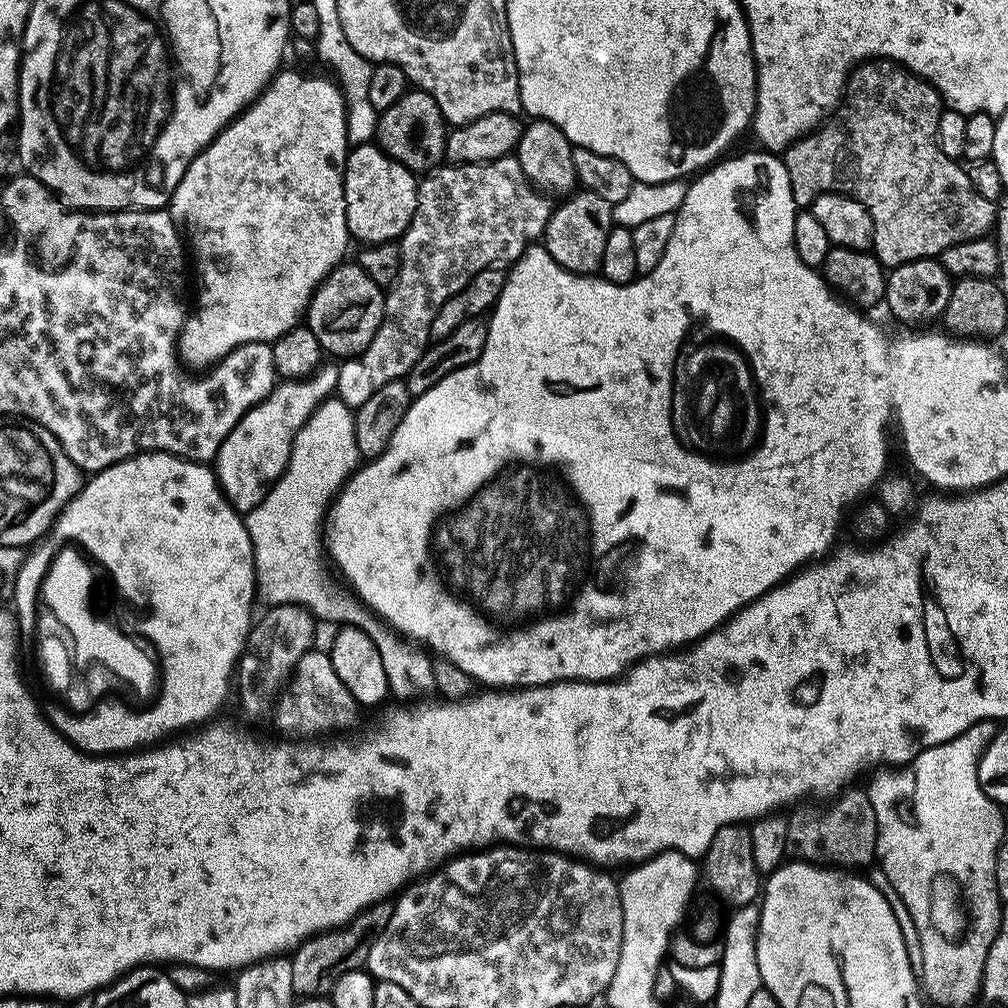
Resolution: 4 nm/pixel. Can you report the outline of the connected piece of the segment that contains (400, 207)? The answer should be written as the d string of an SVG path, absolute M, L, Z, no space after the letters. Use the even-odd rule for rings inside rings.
M379 143L357 144L344 163L344 197L349 233L365 245L386 244L404 235L416 209L417 177L384 153Z

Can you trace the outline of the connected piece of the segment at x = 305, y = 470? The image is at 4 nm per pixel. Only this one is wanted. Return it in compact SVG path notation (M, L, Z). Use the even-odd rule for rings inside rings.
M329 398L323 404L318 405L312 417L306 421L302 430L294 438L287 470L273 484L264 501L244 516L244 524L252 539L252 553L256 563L256 595L261 601L265 600L265 605L299 604L301 608L307 608L317 621L329 620L330 623L336 624L335 626L360 628L366 634L370 634L374 646L378 646L378 654L382 654L382 666L386 670L389 693L400 700L424 702L428 700L426 699L428 695L436 692L436 675L432 669L433 657L422 650L411 652L408 648L402 648L390 636L392 634L381 623L378 623L357 599L335 600L332 597L332 588L328 585L328 578L324 574L322 525L325 523L326 513L332 501L335 500L337 492L343 488L345 480L356 471L362 460L358 442L354 438L355 421L353 409L338 398Z

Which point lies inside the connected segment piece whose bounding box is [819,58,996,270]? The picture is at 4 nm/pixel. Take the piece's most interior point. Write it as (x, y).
(886, 155)

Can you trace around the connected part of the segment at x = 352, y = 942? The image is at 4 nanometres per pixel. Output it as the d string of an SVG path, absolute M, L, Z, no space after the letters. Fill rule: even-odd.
M388 902L372 904L368 908L363 908L350 923L342 925L341 928L317 932L309 940L305 940L290 956L294 970L293 993L297 997L328 996L334 982L338 982L342 974L355 968L364 968L374 942L390 922L392 910L393 905Z

